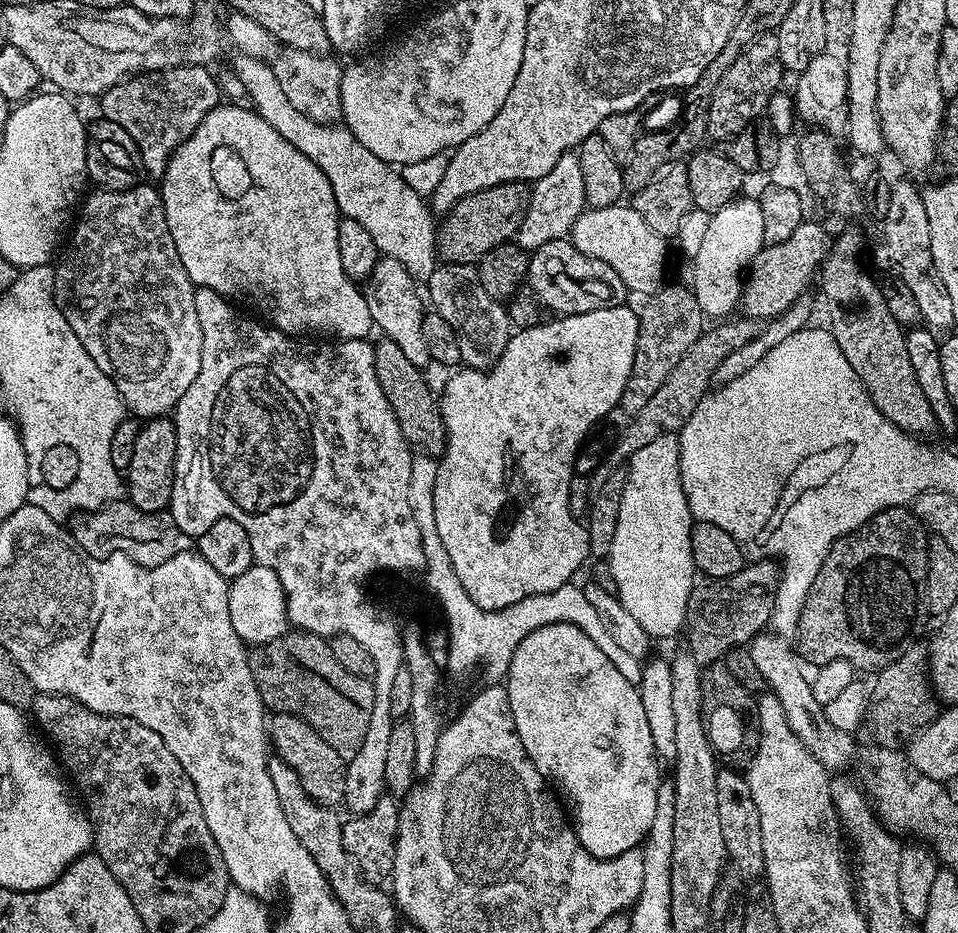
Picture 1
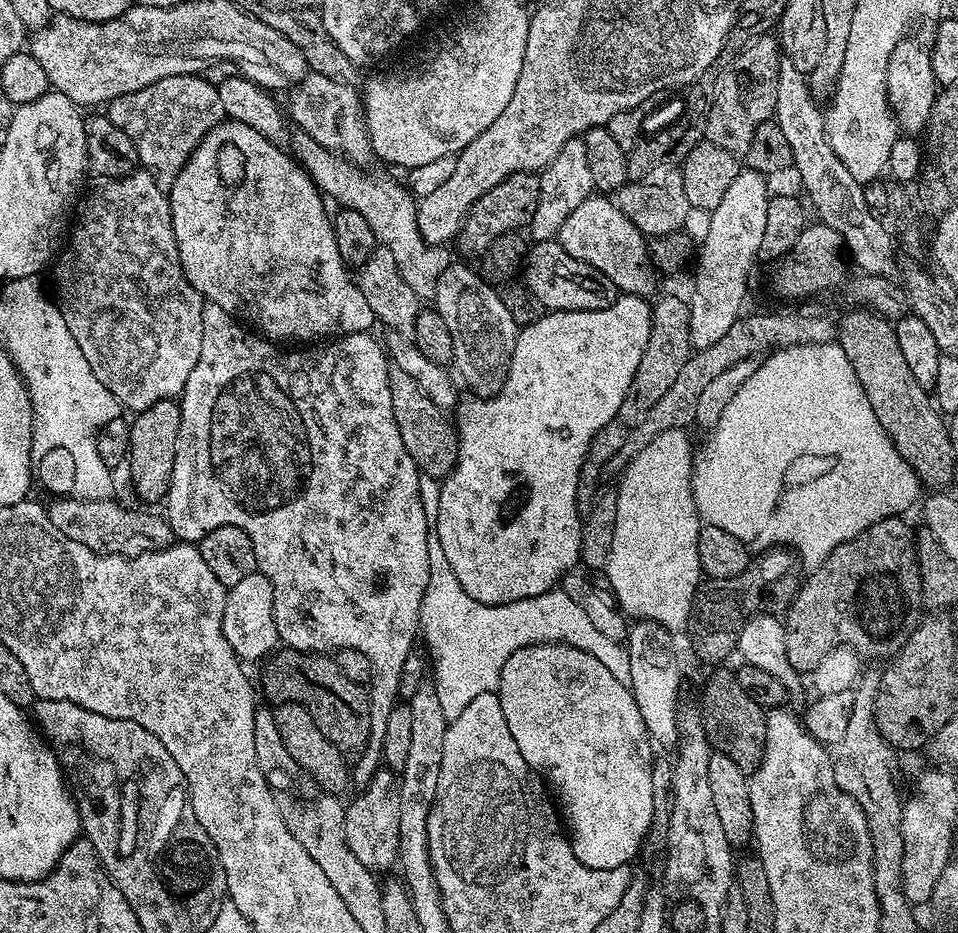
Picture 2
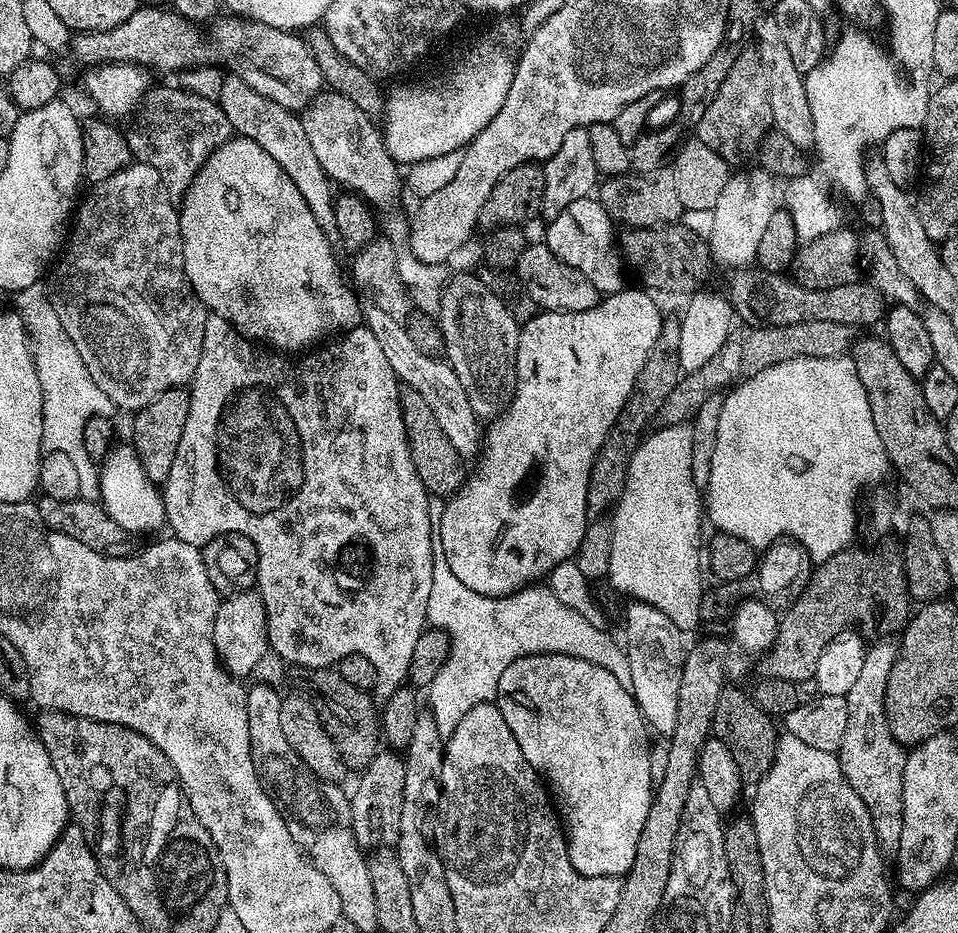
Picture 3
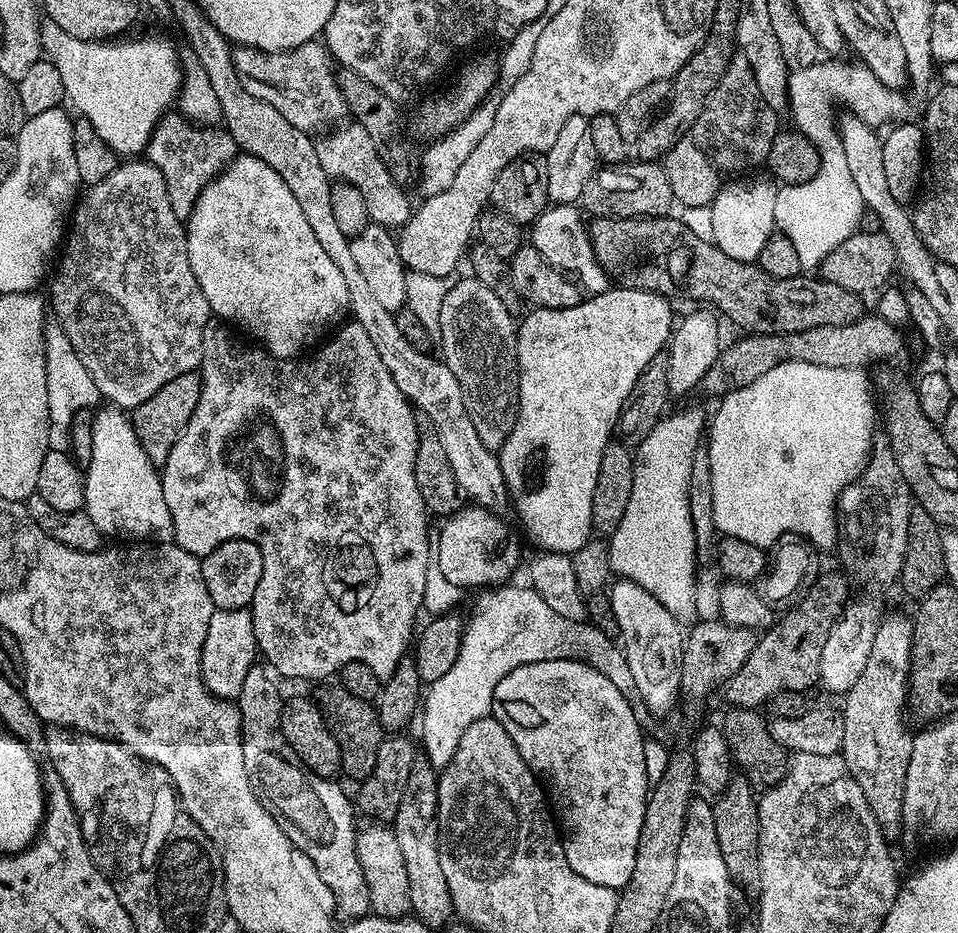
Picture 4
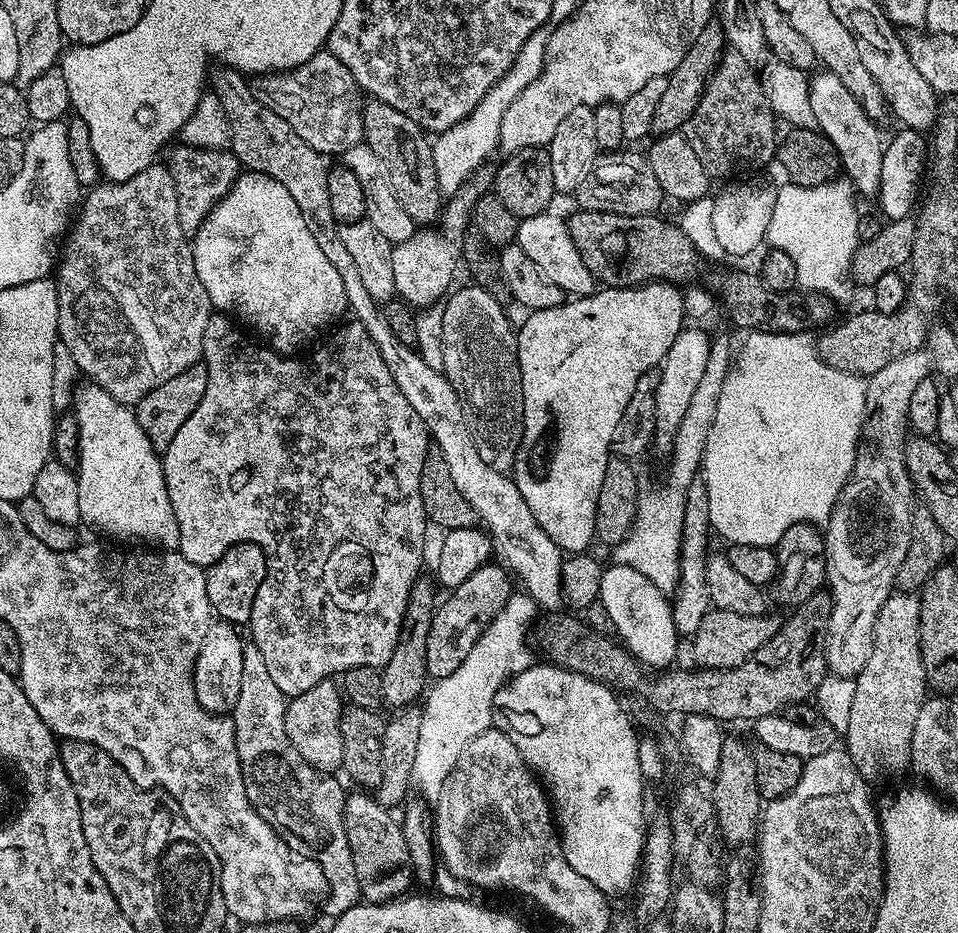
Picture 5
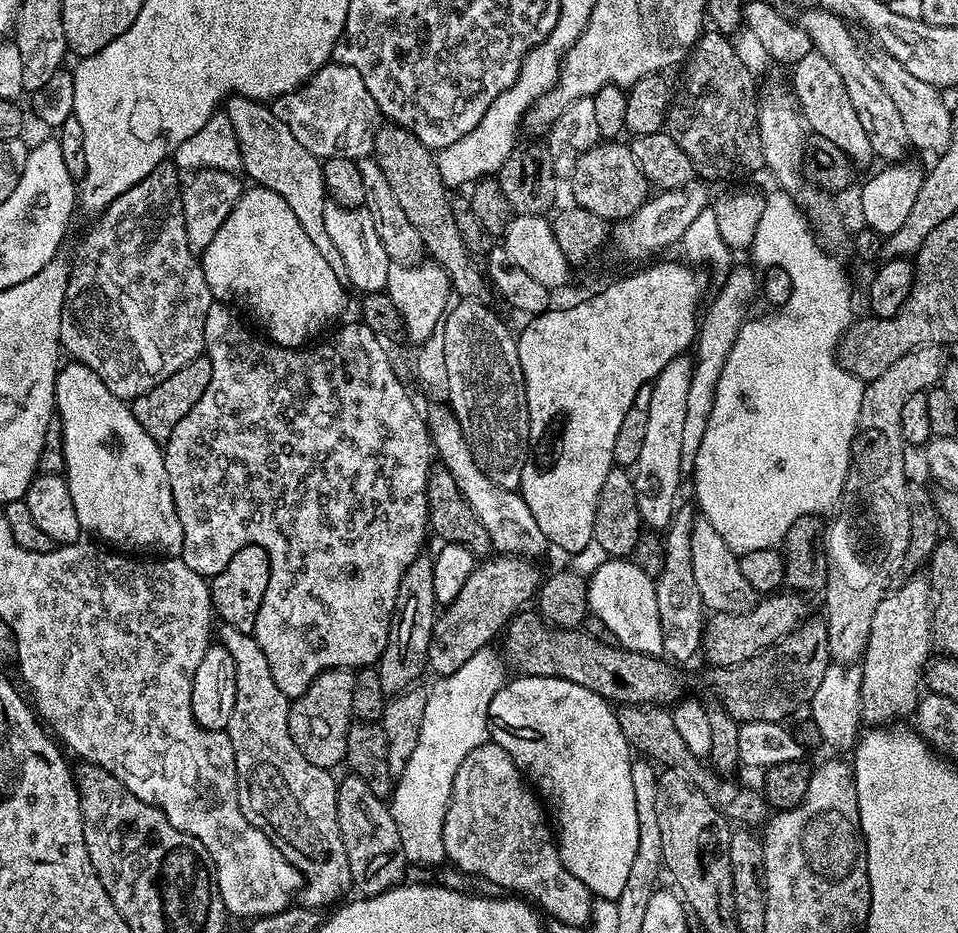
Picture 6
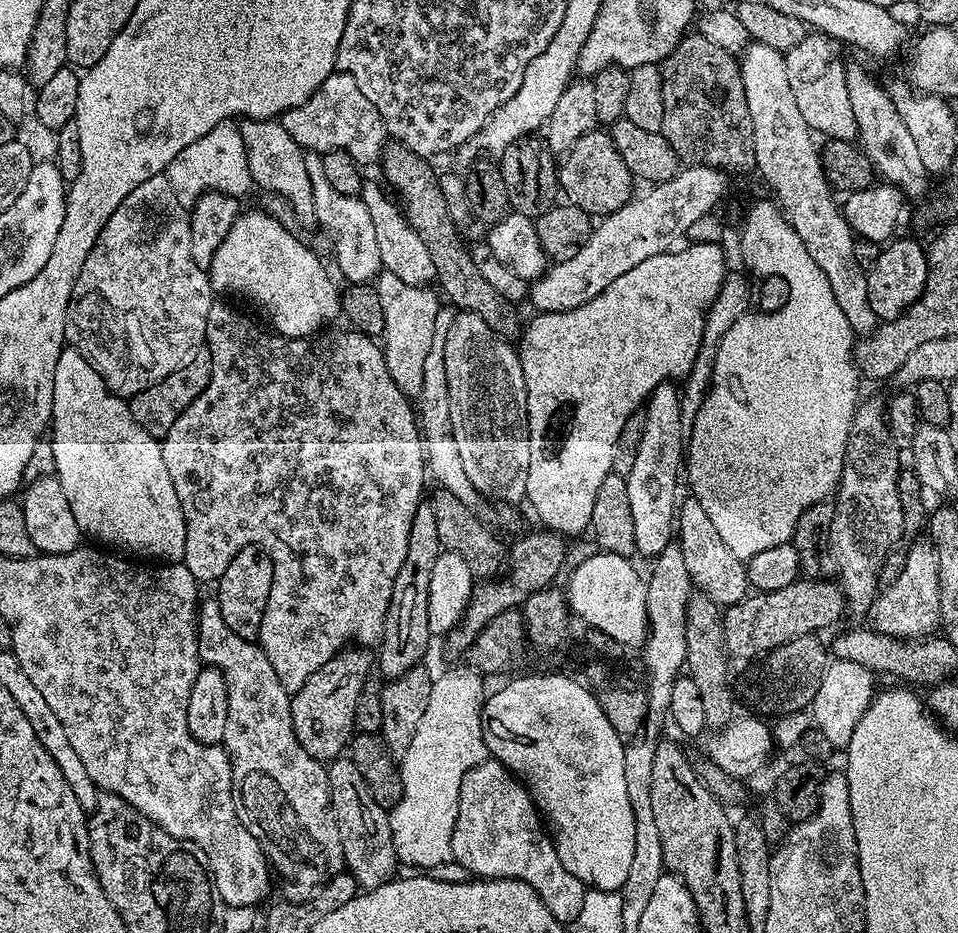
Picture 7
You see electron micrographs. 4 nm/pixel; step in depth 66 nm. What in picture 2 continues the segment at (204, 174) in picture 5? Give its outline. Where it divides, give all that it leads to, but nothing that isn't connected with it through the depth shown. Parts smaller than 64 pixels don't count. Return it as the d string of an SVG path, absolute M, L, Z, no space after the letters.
M200 74L162 78L158 82L150 82L150 86L142 86L142 90L122 94L108 101L106 115L110 122L114 122L114 126L118 126L118 130L126 134L126 138L130 138L130 142L134 142L134 150L140 159L139 167L143 171L153 173L158 186L165 190L174 186L174 180L178 178L202 138L206 138L206 134L214 130L214 126L224 123L226 119L219 87Z

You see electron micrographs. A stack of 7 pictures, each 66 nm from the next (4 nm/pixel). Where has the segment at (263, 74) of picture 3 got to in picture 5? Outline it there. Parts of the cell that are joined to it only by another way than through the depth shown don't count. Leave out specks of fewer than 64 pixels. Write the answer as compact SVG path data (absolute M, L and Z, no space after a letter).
M322 50L314 54L302 66L290 69L289 72L277 72L263 77L258 87L258 95L264 103L290 125L290 130L306 142L321 156L331 157L331 152L342 154L353 148L364 138L364 104L362 90L356 85L354 74L334 58L334 54Z

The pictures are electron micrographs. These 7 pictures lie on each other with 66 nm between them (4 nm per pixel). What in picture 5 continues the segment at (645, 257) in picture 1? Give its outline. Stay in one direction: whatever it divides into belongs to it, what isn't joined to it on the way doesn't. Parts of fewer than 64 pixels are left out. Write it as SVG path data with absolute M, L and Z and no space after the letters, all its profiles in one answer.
M555 210L523 217L516 225L516 239L514 242L526 254L526 258L530 258L530 262L534 262L534 266L538 266L540 273L550 282L554 282L554 286L561 288L569 297L579 298L597 291L598 281L596 277L590 274L590 270L586 270L586 262L582 262L582 254L578 254L578 246L574 246L574 238L570 238L568 233L567 219L563 215L560 217Z

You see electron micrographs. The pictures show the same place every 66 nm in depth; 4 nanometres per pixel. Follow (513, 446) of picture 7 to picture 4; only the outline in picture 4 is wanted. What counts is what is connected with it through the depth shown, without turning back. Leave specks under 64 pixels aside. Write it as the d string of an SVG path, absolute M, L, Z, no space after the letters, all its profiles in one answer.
M475 278L457 279L442 301L438 348L444 351L442 359L448 365L450 374L454 374L454 378L458 378L458 386L462 386L466 410L470 414L470 422L474 422L474 430L478 430L478 438L482 438L482 446L493 450L500 449L510 430L514 430L520 409L520 364L516 361L517 327L513 313L508 312L506 306L498 302L498 297L486 290L486 286L482 286L482 282Z

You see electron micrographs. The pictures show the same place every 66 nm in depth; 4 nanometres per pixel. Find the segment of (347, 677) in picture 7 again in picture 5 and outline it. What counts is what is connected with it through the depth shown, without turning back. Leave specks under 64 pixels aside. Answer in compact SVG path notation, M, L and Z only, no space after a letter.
M329 678L318 682L318 686L310 686L306 694L298 694L287 701L286 738L302 754L302 758L312 768L325 774L336 774L344 767L342 754L342 730L340 714L346 704L342 699L342 688L335 679Z

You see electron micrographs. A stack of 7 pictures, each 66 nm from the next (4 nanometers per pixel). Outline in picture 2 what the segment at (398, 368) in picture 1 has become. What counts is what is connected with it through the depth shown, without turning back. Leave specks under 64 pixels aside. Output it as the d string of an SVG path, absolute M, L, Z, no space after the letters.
M394 368L389 371L388 377L390 378L390 402L393 403L394 420L398 424L398 432L402 437L406 452L410 454L410 458L413 458L423 475L442 480L452 472L457 464L459 437L455 433L455 427L451 424L449 417L447 420L443 409L435 406L430 398L426 398L425 392L418 386L418 382L410 377L410 374Z

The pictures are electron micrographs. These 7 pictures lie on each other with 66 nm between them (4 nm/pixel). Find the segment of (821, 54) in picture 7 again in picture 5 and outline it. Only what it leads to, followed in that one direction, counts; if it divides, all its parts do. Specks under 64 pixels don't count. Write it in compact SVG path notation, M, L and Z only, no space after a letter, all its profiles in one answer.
M820 70L817 76L813 75L809 79L808 89L810 110L814 110L816 128L834 146L843 175L861 197L875 197L882 182L882 158L886 147L885 141L880 141L880 132L876 129L879 128L877 121L871 120L864 107L854 98L854 94L850 94L850 90L842 86L842 78L838 78L838 74Z

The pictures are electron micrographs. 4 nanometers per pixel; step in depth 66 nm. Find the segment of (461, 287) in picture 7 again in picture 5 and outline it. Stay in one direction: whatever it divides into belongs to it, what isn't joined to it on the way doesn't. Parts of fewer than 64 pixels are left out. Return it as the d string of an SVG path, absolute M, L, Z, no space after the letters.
M369 99L364 104L364 138L374 154L386 165L386 171L390 173L390 182L394 186L394 194L398 194L398 202L402 202L402 210L410 214L410 218L418 226L428 226L435 221L442 211L442 197L438 190L438 174L434 174L434 154L432 153L432 140L426 135L424 129L414 122L414 118L406 118L394 106L386 106L381 100Z

